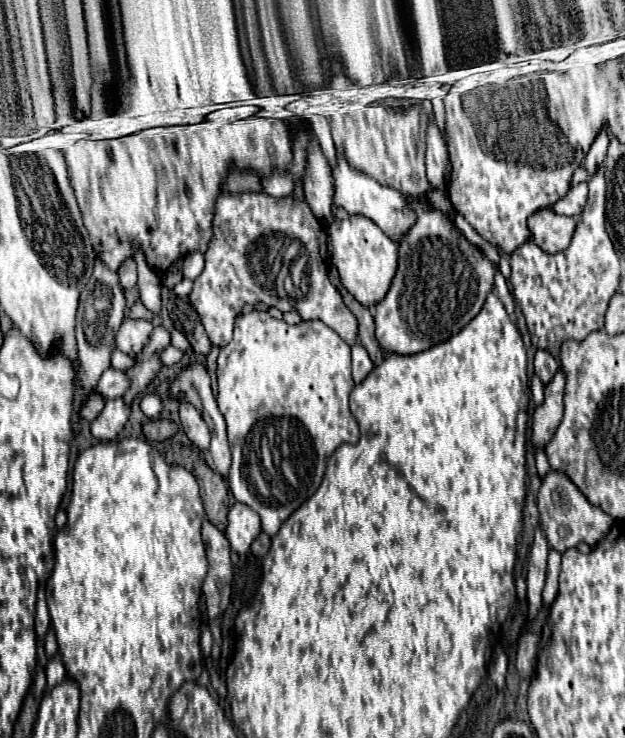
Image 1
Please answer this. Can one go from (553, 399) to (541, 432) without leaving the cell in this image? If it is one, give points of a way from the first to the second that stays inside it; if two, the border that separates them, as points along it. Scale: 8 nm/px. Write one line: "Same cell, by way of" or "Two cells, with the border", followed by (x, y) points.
Same cell, by way of (547, 416)

